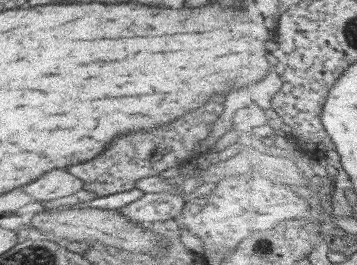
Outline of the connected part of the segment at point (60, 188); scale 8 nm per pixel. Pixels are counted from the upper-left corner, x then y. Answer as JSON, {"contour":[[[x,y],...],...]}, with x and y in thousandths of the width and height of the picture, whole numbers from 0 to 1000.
{"contour":[[[176,634],[143,642],[56,713],[81,732],[90,755],[132,762],[132,755],[154,755],[154,747],[176,747],[221,725],[230,713],[230,679],[204,664],[188,634]]]}

